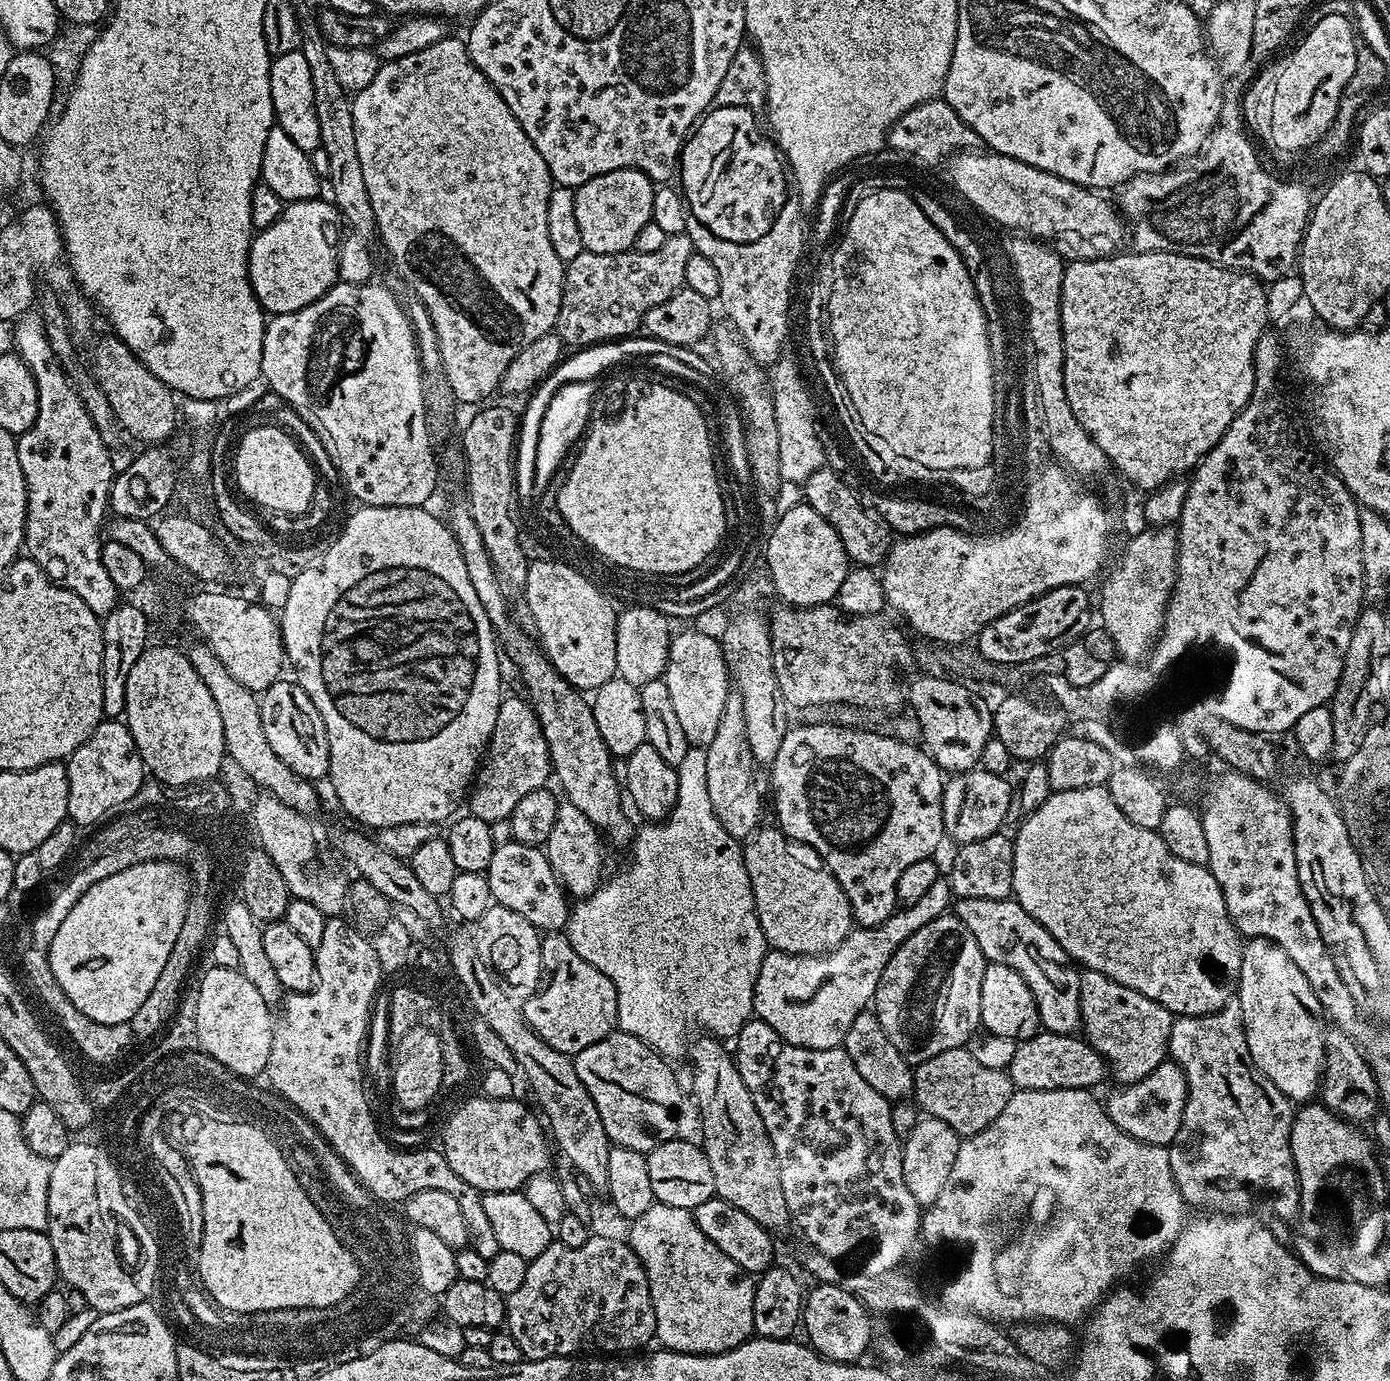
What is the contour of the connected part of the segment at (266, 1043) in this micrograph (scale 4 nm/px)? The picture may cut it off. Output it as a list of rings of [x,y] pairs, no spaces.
[[[209,967],[209,972],[201,978],[197,987],[197,1012],[195,1043],[206,1055],[213,1056],[222,1066],[226,1066],[239,1078],[256,1078],[268,1067],[270,1042],[272,1041],[273,1009],[262,1002],[262,994],[235,968]]]

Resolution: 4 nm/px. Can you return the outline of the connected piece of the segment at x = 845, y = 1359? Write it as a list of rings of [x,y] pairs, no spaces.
[[[817,1283],[812,1287],[814,1288],[811,1291],[807,1291],[804,1307],[801,1308],[801,1325],[803,1331],[806,1330],[808,1336],[806,1338],[809,1345],[826,1360],[838,1361],[840,1363],[857,1363],[860,1359],[864,1358],[863,1355],[867,1348],[869,1351],[874,1338],[871,1313],[859,1301],[857,1295],[851,1289],[848,1291],[840,1287],[839,1283]]]

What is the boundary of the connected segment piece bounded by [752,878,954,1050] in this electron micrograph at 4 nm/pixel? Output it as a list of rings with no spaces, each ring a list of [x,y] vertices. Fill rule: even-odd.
[[[941,878],[934,882],[934,886],[930,886],[930,890],[926,890],[926,895],[920,901],[903,905],[890,918],[886,918],[886,922],[869,928],[853,927],[847,938],[833,952],[818,956],[795,956],[775,950],[765,952],[754,990],[752,1006],[755,1015],[765,1020],[786,1044],[814,1050],[841,1047],[846,1038],[846,1030],[850,1030],[854,1018],[858,1018],[858,1014],[875,1001],[878,982],[882,978],[882,970],[886,970],[886,962],[890,962],[890,958],[900,949],[902,942],[906,942],[906,938],[922,930],[922,926],[934,922],[934,918],[945,915],[953,904],[952,888],[947,879]]]

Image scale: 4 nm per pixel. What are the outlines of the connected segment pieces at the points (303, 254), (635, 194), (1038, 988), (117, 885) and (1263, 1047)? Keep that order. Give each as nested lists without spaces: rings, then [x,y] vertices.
[[[317,198],[285,203],[278,222],[253,235],[248,251],[248,277],[265,313],[281,316],[297,312],[330,291],[338,280],[340,228],[340,210],[327,199]]]
[[[623,168],[602,174],[575,189],[575,193],[578,230],[582,230],[582,242],[585,249],[594,254],[614,254],[615,252],[629,251],[635,245],[642,226],[652,223],[652,207],[654,206],[656,188],[653,180],[636,168]]]
[[[1015,898],[957,899],[954,914],[964,923],[966,930],[974,934],[974,942],[978,942],[985,961],[1010,966],[1010,970],[1018,970],[1018,974],[1022,974],[1036,999],[1043,1031],[1072,1034],[1080,1028],[1081,969],[1039,921],[1022,910]]]
[[[152,860],[118,870],[118,874],[103,878],[102,882],[90,887],[74,910],[66,914],[62,926],[58,926],[58,934],[54,934],[54,942],[48,947],[48,968],[66,999],[80,1008],[87,1018],[104,1024],[136,1019],[138,1006],[146,1002],[154,981],[162,974],[162,966],[166,966],[166,958],[170,958],[178,930],[182,930],[182,918],[186,918],[190,880],[187,875],[184,877],[183,871],[179,863],[171,860]]]
[[[1252,938],[1243,945],[1238,961],[1238,999],[1242,1018],[1246,1046],[1250,1046],[1252,1065],[1257,1068],[1287,1100],[1308,1102],[1319,1093],[1320,1082],[1324,1075],[1324,1034],[1326,1017],[1320,1007],[1318,998],[1314,998],[1314,990],[1310,990],[1310,982],[1306,982],[1306,974],[1294,966],[1290,954],[1282,950],[1274,942]]]

